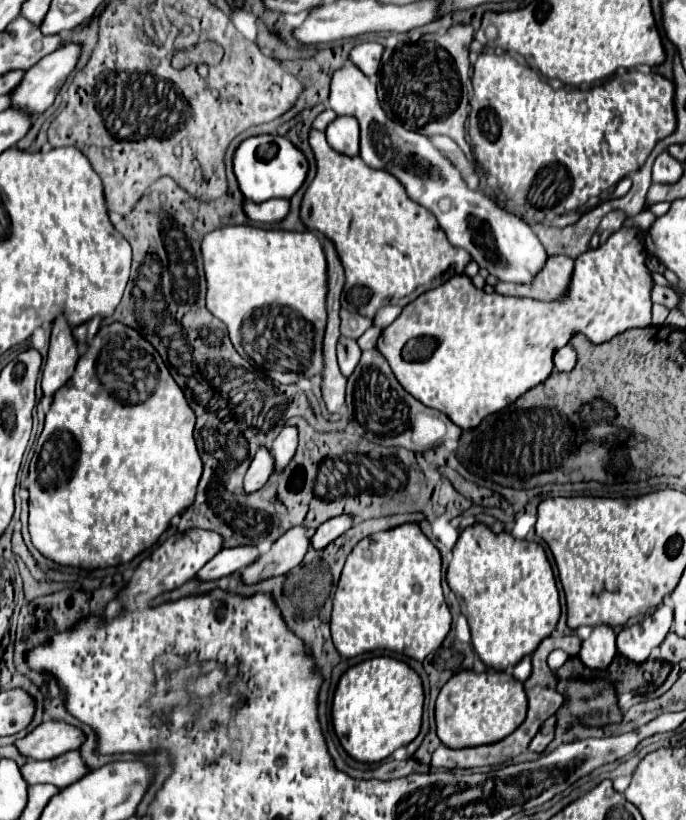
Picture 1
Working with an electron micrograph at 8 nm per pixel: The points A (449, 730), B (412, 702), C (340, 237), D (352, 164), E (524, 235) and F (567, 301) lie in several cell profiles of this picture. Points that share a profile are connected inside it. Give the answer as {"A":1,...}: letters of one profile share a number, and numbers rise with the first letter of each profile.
{"A":1,"B":2,"C":3,"D":3,"E":4,"F":5}

